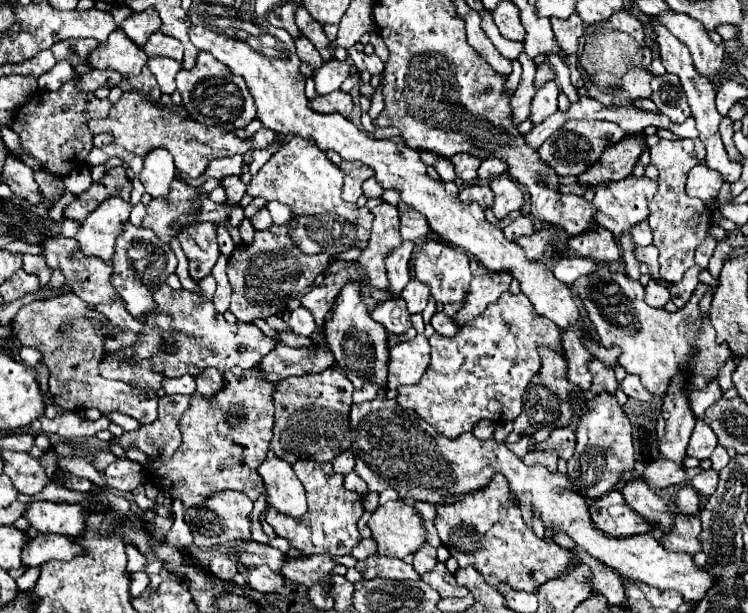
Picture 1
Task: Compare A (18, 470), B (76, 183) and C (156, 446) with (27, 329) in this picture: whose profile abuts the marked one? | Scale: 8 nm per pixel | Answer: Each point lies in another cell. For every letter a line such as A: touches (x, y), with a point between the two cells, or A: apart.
A: apart
B: apart
C: touches (156, 414)

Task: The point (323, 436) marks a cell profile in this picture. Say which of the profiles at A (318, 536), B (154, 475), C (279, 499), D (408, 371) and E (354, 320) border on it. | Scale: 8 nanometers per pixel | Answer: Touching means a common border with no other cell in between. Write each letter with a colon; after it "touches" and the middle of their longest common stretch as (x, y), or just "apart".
A: touches (311, 459)
B: touches (274, 417)
C: touches (282, 458)
D: apart
E: touches (346, 376)

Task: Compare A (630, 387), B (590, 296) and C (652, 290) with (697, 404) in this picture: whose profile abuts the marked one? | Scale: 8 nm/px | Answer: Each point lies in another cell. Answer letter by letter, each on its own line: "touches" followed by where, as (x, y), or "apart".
A: apart
B: touches (702, 387)
C: apart

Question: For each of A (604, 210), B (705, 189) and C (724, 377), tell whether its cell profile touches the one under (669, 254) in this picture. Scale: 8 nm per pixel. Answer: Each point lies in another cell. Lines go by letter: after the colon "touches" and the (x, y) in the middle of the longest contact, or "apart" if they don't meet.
A: touches (651, 200)
B: touches (690, 195)
C: apart

